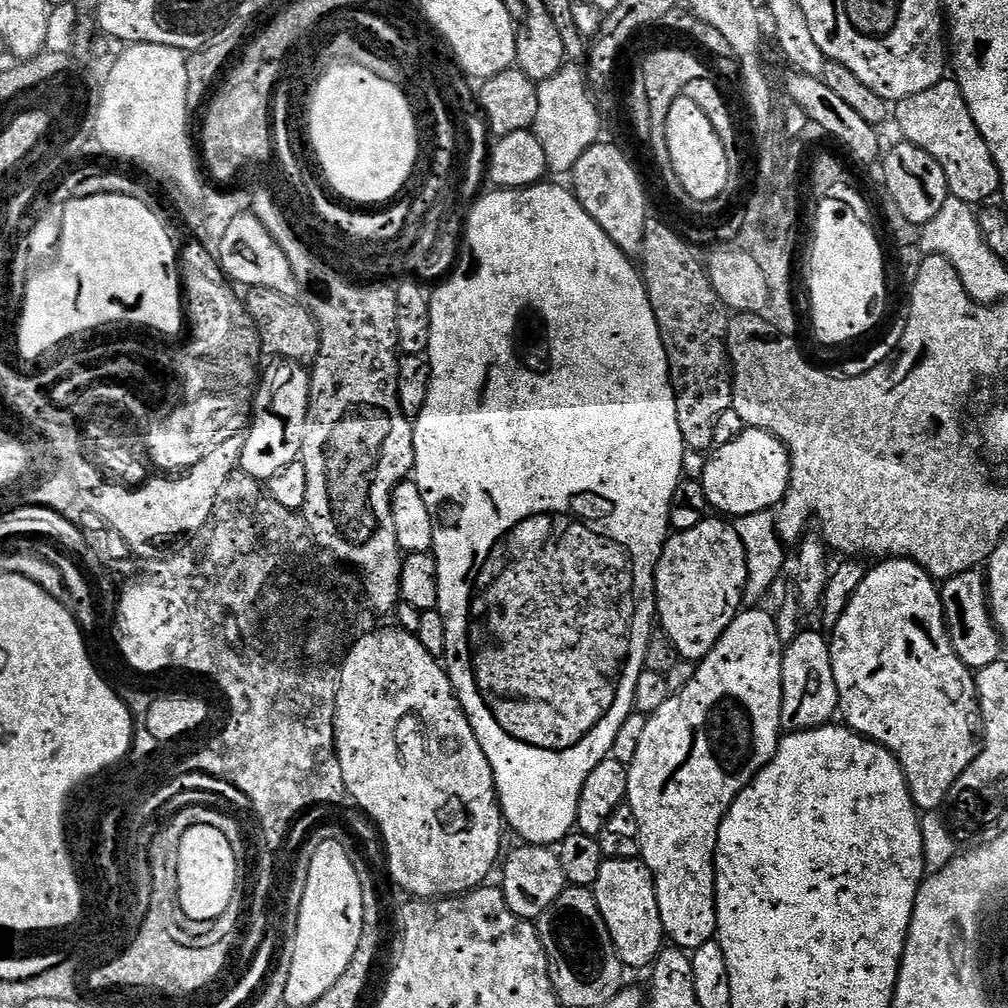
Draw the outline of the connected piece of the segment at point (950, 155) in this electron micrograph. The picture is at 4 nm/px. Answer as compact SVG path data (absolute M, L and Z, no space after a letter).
M942 79L930 86L930 90L922 90L922 94L899 101L894 108L894 120L895 116L904 135L901 137L907 143L926 150L926 154L942 166L951 196L973 206L984 206L995 192L1001 191L1000 171L990 154L990 146L986 146L978 126L974 126L966 98L962 98L962 90L955 79Z

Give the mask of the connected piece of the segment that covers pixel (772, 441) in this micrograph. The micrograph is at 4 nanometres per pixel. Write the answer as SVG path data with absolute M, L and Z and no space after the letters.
M745 428L740 436L734 438L732 442L727 442L726 445L717 447L707 457L702 483L709 505L720 512L729 512L729 517L735 518L775 509L788 492L789 474L788 451L784 449L784 443L771 432L763 432L757 428Z

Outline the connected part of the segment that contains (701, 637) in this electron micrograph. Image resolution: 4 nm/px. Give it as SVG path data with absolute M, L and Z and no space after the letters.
M706 518L694 526L694 530L672 532L664 543L660 561L654 577L654 612L658 624L664 627L670 643L680 656L691 662L699 662L710 654L710 650L722 638L730 622L741 611L745 603L744 587L748 581L748 559L746 550L738 538L735 527L723 524L720 520Z

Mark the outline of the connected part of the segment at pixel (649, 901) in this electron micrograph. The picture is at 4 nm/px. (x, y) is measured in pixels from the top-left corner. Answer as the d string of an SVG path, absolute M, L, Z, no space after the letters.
M605 859L594 885L598 910L625 969L647 969L666 944L662 918L658 914L656 883L644 861Z

